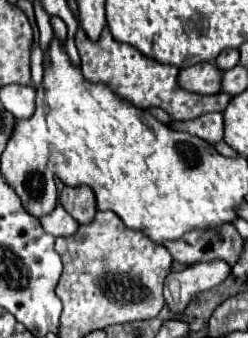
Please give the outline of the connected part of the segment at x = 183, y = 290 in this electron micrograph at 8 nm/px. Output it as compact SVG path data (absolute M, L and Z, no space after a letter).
M215 259L213 263L193 263L179 273L171 273L165 281L165 301L173 315L183 313L195 293L207 291L223 283L231 273L225 261Z

